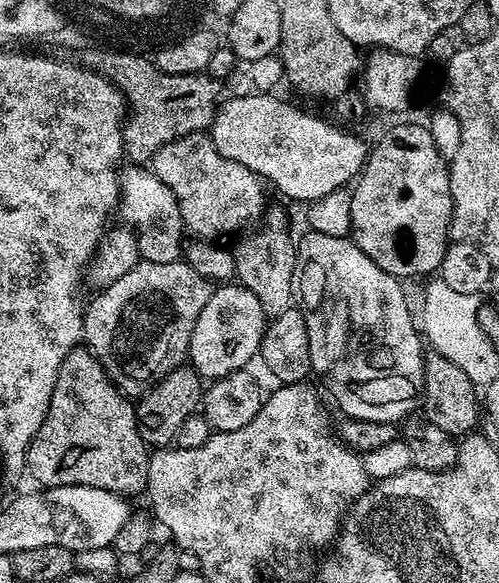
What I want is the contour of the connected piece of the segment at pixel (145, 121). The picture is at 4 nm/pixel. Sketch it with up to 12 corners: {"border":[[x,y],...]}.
{"border":[[91,52],[126,100],[122,145],[153,163],[164,144],[209,131],[219,83],[155,72],[141,53]]}

